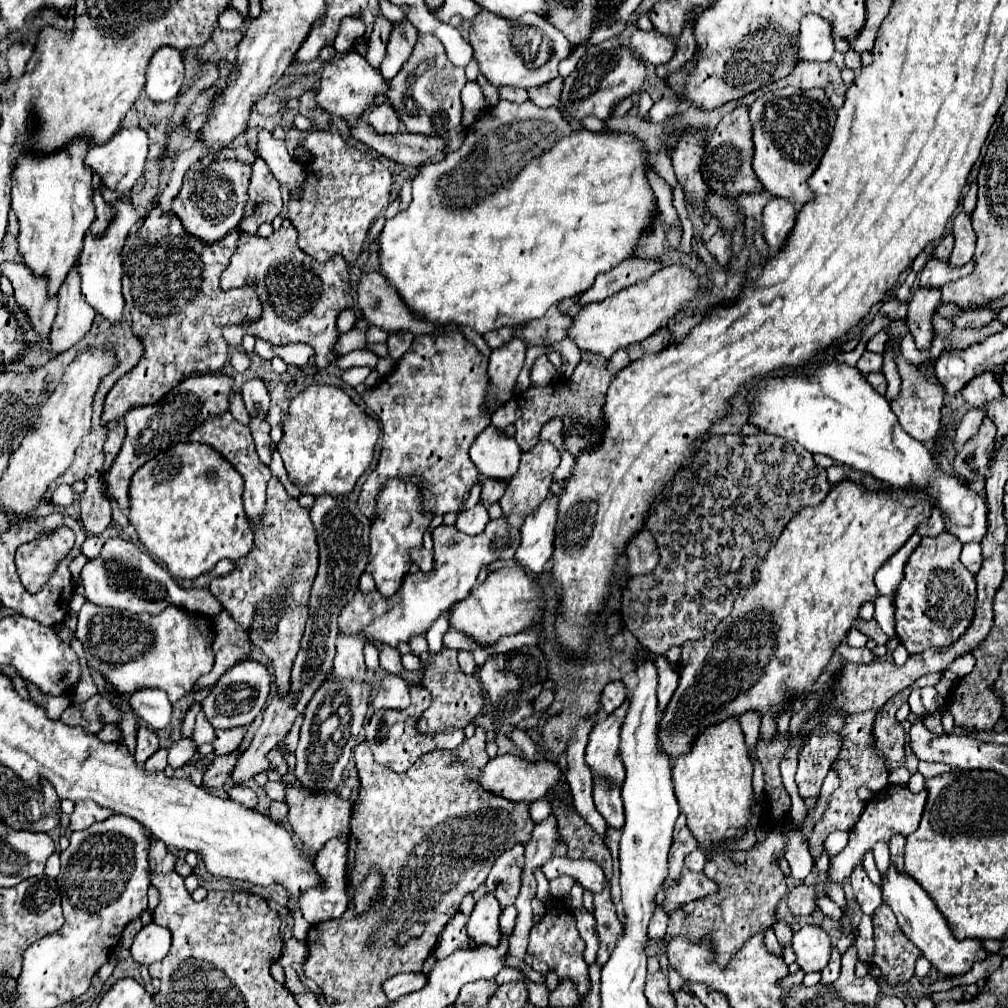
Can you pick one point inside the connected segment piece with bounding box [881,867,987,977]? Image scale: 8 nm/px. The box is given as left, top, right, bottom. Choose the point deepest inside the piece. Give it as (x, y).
(917, 914)

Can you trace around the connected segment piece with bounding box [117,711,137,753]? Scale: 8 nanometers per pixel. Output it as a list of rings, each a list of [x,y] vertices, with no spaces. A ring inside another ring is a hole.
[[[125,711],[123,713],[123,719],[117,723],[123,731],[123,743],[127,745],[127,749],[131,753],[135,753],[135,731],[137,731],[137,721],[135,721],[135,715],[131,711]]]

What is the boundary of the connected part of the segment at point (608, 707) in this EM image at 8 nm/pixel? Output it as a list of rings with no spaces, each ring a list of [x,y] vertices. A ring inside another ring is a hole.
[[[621,681],[609,683],[603,693],[601,693],[601,713],[603,715],[611,715],[623,701],[627,699],[627,691],[625,685]]]

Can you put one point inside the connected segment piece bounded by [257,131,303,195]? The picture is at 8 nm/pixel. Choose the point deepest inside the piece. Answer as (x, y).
(288, 171)

